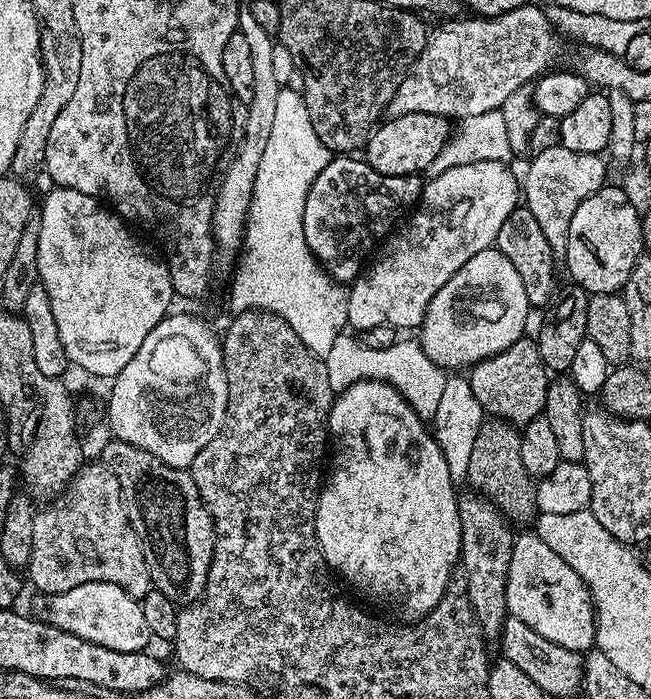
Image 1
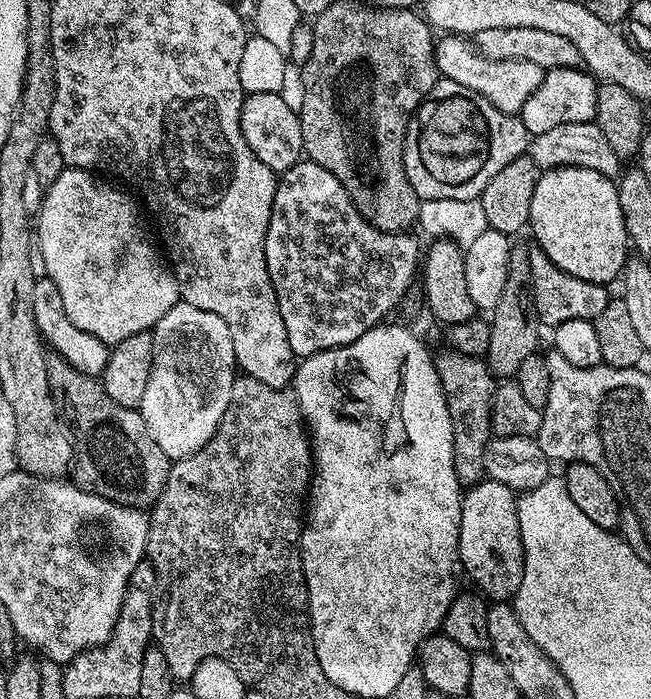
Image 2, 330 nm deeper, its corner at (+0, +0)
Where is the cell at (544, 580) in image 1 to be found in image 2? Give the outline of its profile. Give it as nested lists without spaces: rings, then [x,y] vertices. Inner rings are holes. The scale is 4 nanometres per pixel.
[[[485,478],[471,485],[460,502],[460,567],[463,575],[467,579],[469,576],[477,584],[475,587],[492,602],[511,601],[518,586],[522,586],[524,551],[518,526],[517,499],[517,493],[502,486],[502,482]]]

